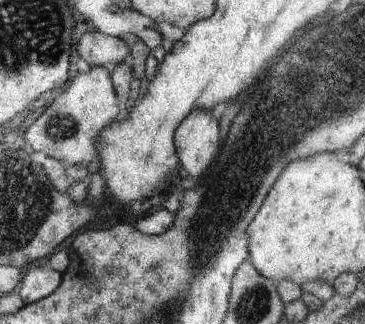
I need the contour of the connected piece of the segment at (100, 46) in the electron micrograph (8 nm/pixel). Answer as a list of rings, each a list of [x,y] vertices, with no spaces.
[[[88,31],[76,41],[76,52],[90,67],[117,65],[129,54],[128,45],[120,38]]]

